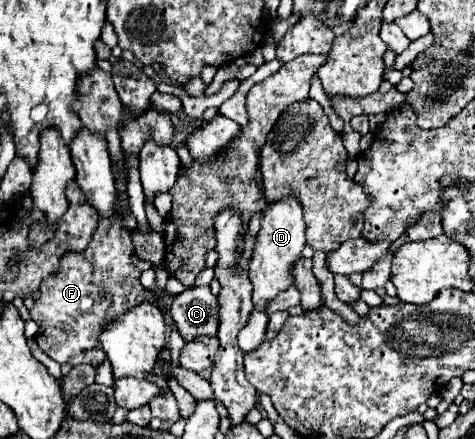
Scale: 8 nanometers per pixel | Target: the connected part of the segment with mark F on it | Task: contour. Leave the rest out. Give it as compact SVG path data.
M84 128L76 138L76 144L72 144L70 154L76 166L76 184L84 192L88 204L98 212L100 222L88 248L84 252L68 250L60 258L58 272L40 284L40 296L30 314L38 324L36 342L52 360L70 366L100 366L104 362L104 350L100 348L98 336L104 328L142 302L162 306L162 296L146 290L138 280L142 270L134 264L138 256L132 242L132 230L122 226L124 218L116 210L116 180L106 140L92 136L92 132Z

